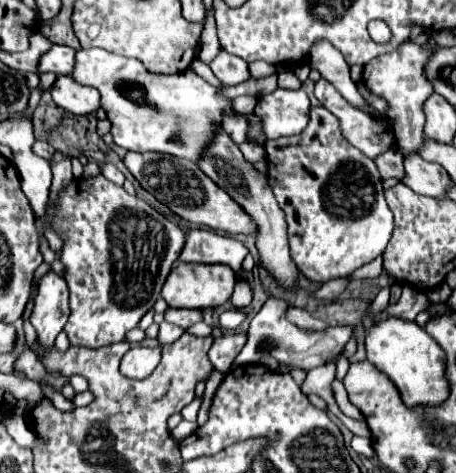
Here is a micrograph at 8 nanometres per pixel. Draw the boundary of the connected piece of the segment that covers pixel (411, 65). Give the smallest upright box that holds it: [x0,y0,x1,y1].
[363,40,433,156]

